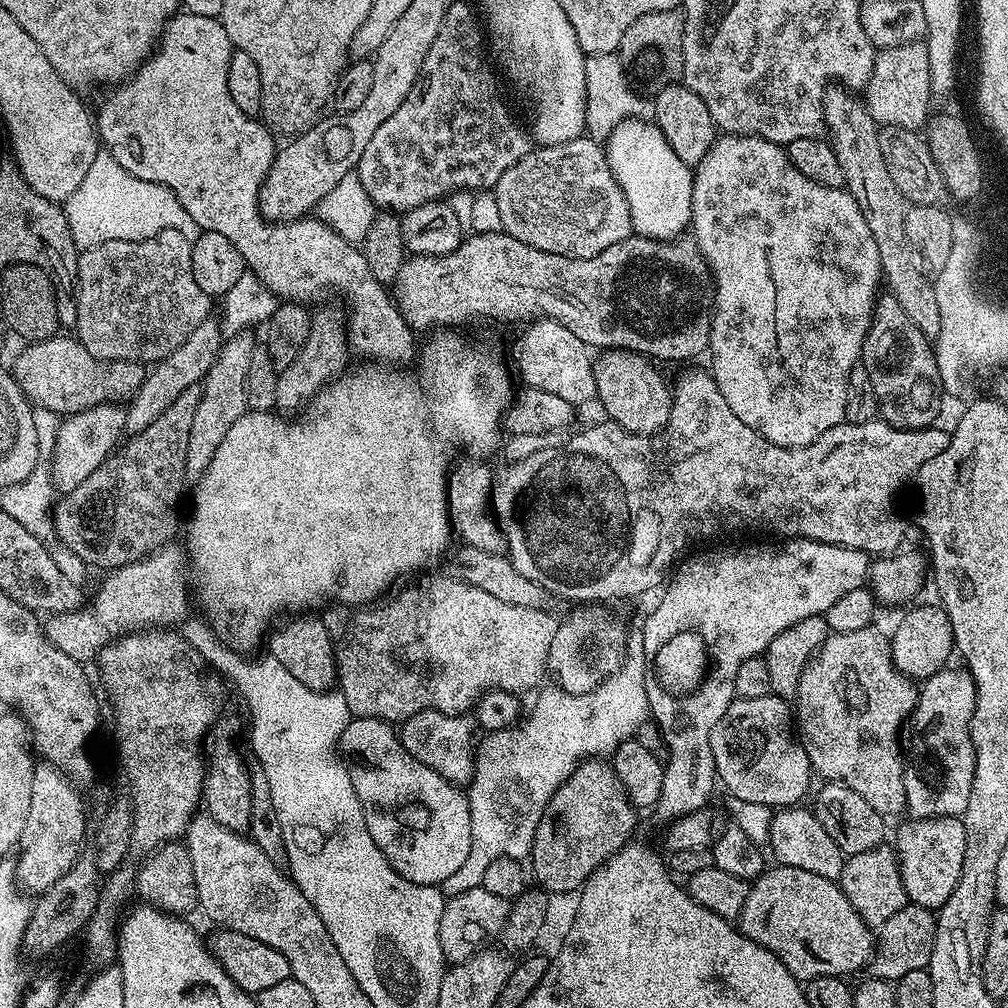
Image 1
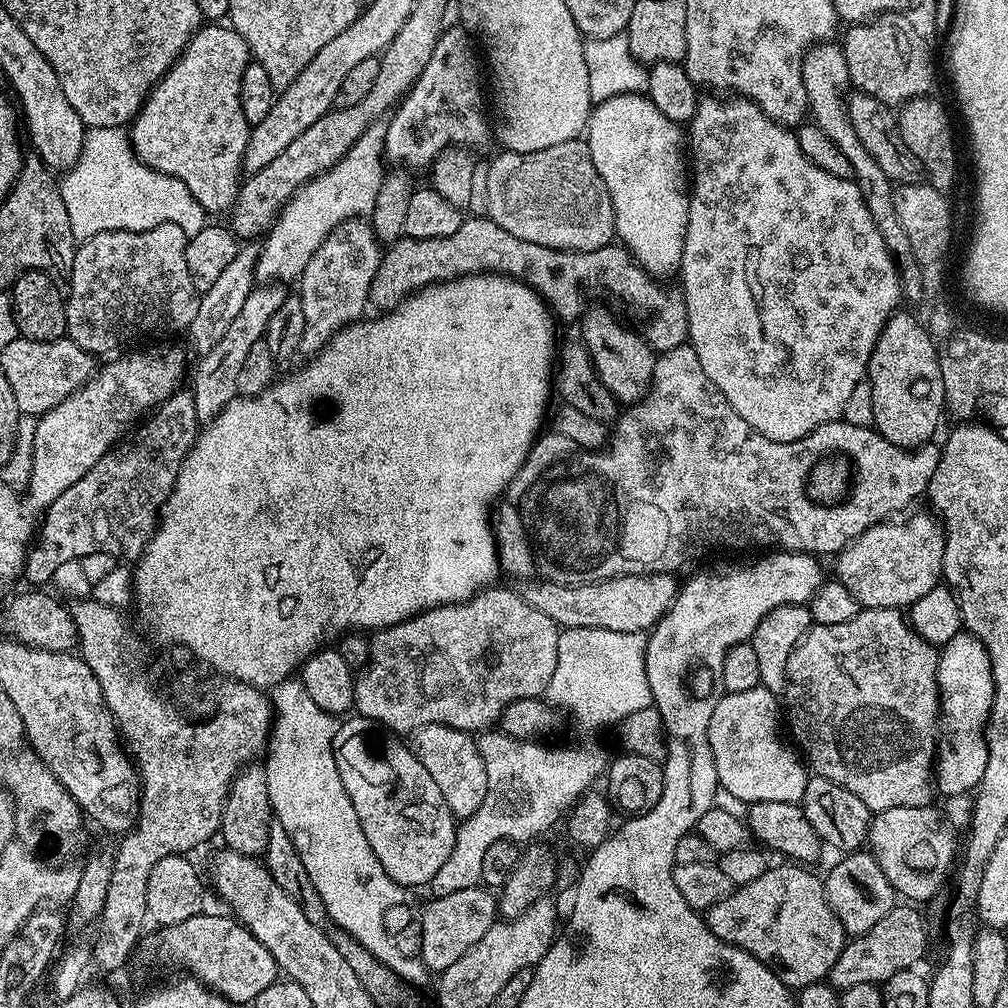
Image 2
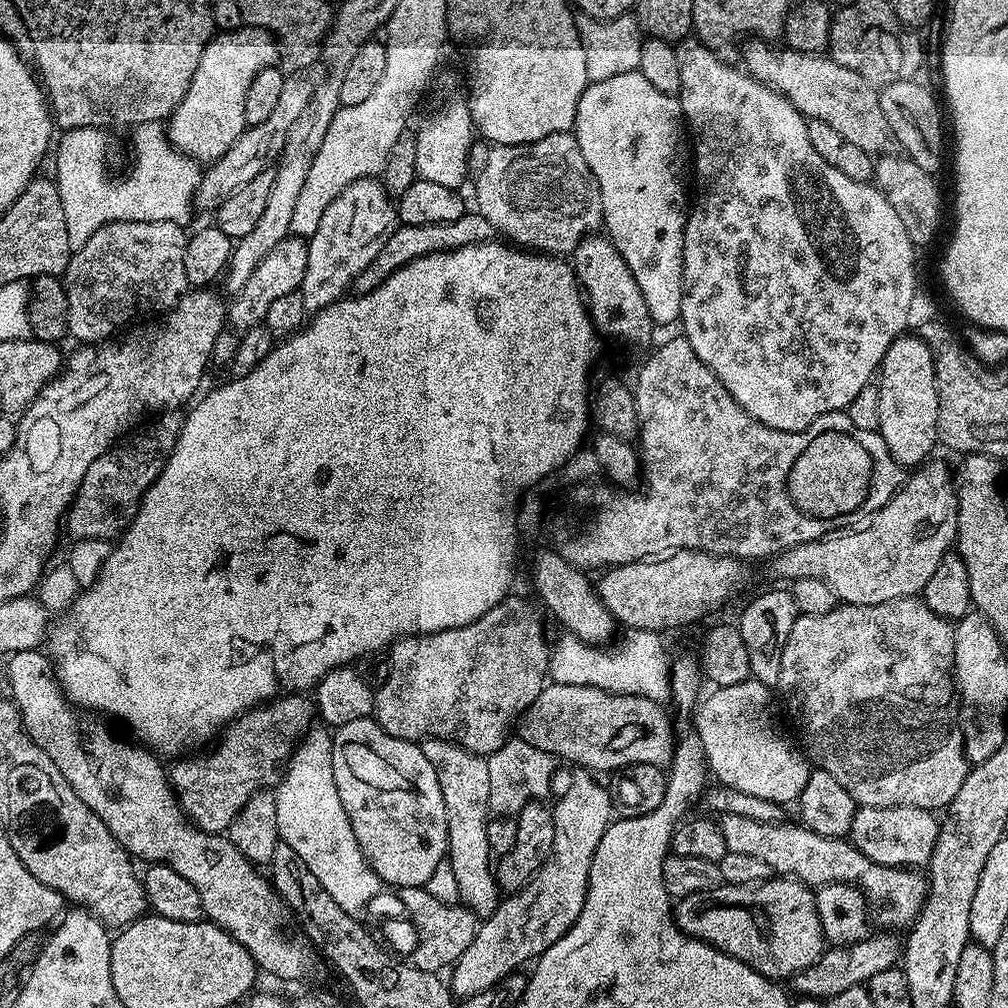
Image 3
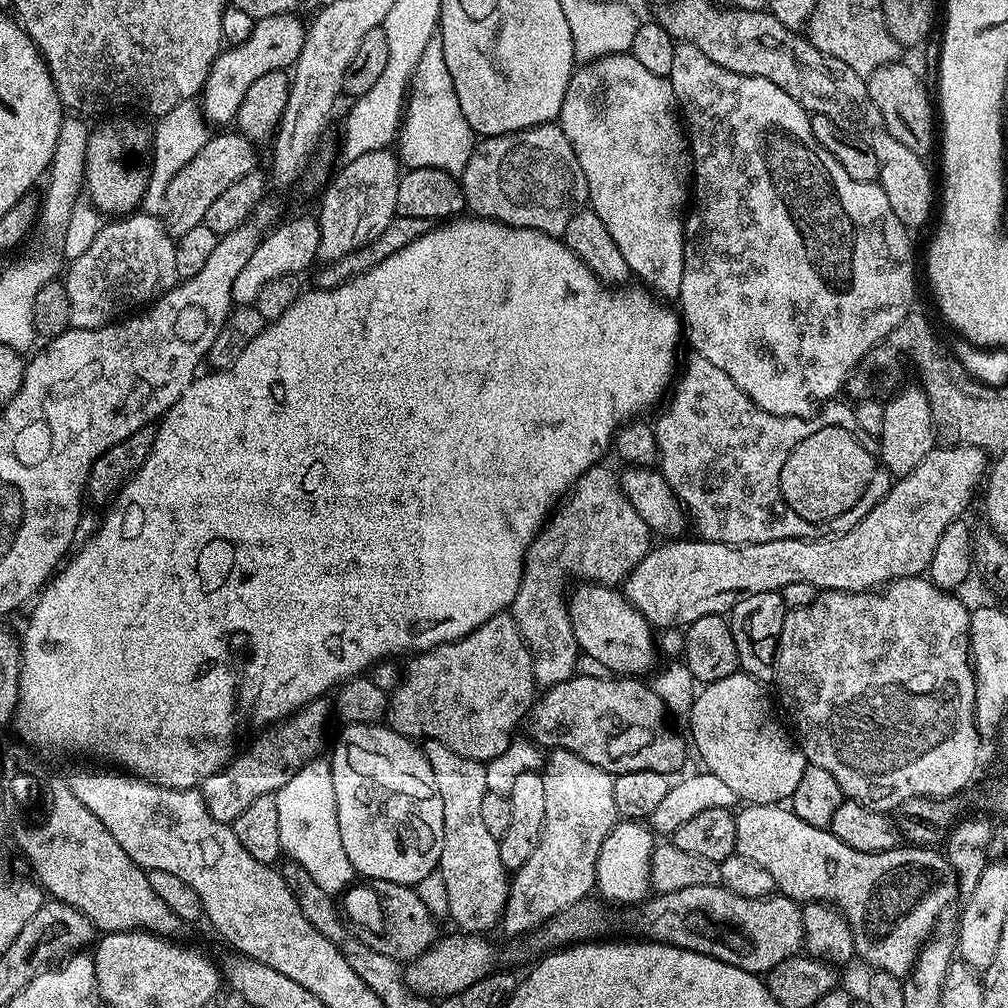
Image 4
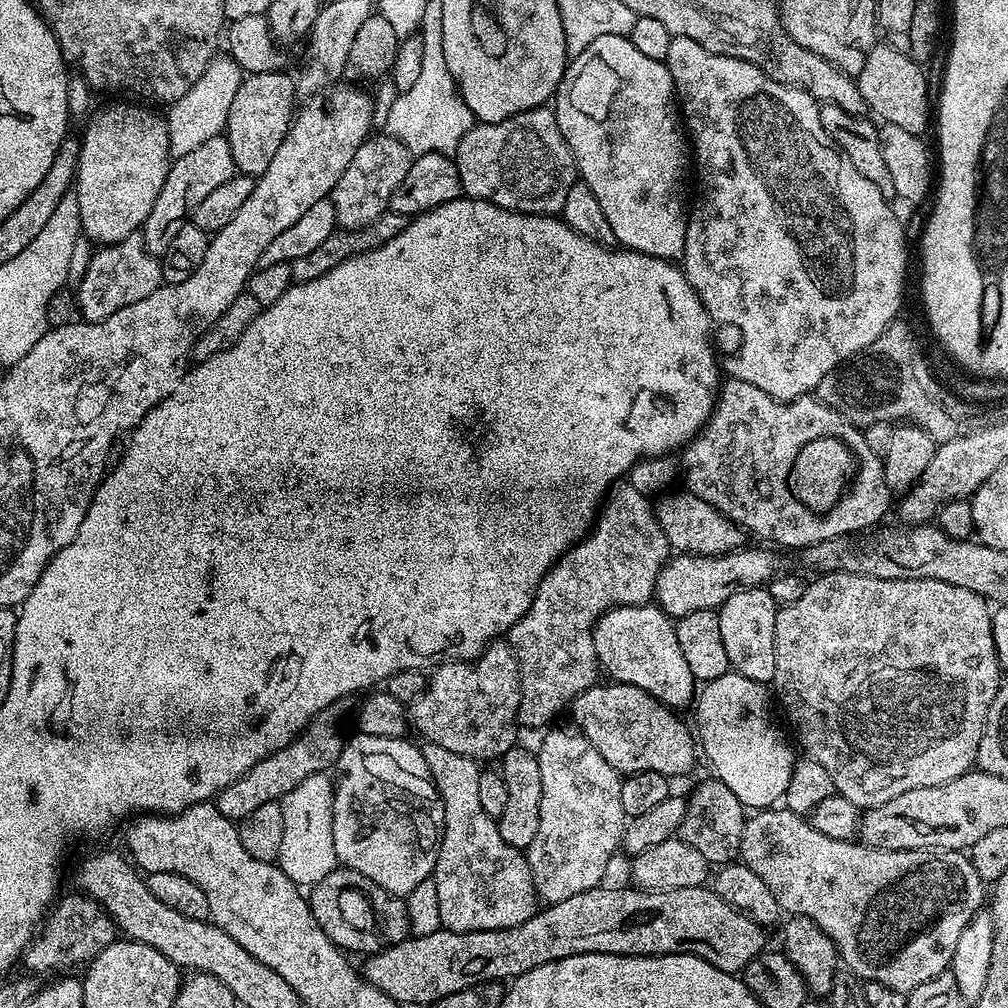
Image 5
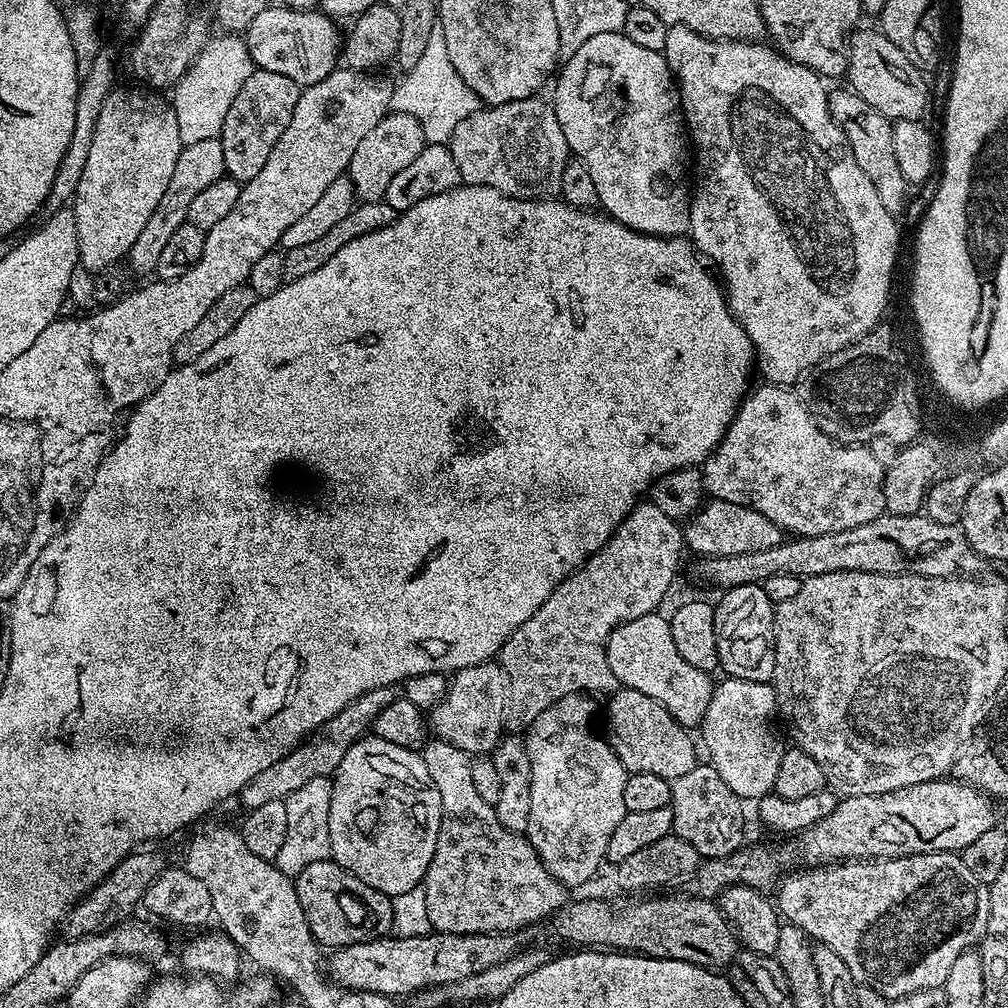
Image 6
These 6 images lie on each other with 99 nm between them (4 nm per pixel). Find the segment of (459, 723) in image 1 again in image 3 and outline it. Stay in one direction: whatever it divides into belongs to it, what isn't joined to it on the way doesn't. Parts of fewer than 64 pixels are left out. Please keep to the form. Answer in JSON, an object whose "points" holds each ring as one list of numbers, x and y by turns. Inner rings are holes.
{"points":[[425,738,419,741,422,754,430,761,430,766,438,774,438,786,442,790,442,802,446,802,446,822,448,823,448,851,446,862,454,870,454,882,458,882,459,903,477,917,492,915,502,899,500,885,496,882,494,857,490,842,486,838,490,809,490,770,483,756,474,754,451,740]]}

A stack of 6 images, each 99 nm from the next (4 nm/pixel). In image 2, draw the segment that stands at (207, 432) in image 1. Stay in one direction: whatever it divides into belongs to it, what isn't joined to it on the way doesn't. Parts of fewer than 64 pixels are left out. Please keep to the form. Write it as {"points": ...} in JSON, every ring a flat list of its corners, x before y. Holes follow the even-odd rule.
{"points":[[279,282,261,283,259,286,253,287,252,292,246,298,246,303,242,305,242,310,238,310,238,318,234,318,230,330,226,330,226,334,222,334,222,342,218,342,218,346,214,346,214,350,203,353,197,359,200,361,196,364,196,373,193,376,191,373,190,391,194,398,194,410,198,410,200,421,213,420,230,401,236,399,238,374,242,374,242,362,246,362,254,342,264,339,268,321,289,295,289,289]]}

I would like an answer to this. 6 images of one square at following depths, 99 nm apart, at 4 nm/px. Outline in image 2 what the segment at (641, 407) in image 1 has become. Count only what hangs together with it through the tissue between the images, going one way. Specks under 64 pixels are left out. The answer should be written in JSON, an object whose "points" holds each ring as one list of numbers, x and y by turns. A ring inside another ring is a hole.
{"points":[[589,307,585,311,578,327,584,337,582,343,592,359,596,376,614,394,621,405,631,406,644,399,652,387,652,375,656,365,657,353,639,331,631,332,624,324,616,321,612,312,604,308]]}

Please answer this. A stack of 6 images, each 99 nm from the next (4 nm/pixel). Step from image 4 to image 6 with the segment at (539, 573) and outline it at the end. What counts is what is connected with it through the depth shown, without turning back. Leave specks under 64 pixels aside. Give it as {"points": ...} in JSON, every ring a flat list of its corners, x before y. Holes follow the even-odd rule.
{"points":[[637,503,607,543,561,582,546,602,522,626,518,626,514,634,510,634,498,653,498,663,504,669,506,681,506,724,509,729,527,730,542,710,550,710,554,702,575,692,611,694,617,691,616,679,607,662,610,634,619,624,651,616,659,609,656,607,663,602,664,595,676,580,676,571,680,568,680,548,681,525,658,510,654,503]]}

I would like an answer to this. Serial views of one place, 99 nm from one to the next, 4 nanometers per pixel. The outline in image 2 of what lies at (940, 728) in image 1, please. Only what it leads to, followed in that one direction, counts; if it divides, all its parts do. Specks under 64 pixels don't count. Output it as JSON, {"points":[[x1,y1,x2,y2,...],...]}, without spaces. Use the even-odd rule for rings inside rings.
{"points":[[961,630,942,645,936,661,936,682,940,687,938,724,942,731,936,745,934,788,939,795,941,792,944,796,960,796,963,792,975,790,986,770,988,743,984,727,988,725,992,695,996,689,988,651,978,637]]}

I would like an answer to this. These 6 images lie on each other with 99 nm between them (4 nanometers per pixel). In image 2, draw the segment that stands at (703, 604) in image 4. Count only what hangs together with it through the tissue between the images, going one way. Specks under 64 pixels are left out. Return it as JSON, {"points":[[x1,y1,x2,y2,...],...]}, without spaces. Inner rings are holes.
{"points":[[925,512,909,520,897,519,895,522,870,526,870,530,835,553,835,579,840,580,850,594,854,594,861,608,908,610,941,583,944,571,944,526,935,515],[645,572,643,576,615,576,589,584,556,584,553,580,524,582,519,585,520,596,542,610,561,629,601,628,619,632,644,632,656,627,666,610,676,600,678,580,668,573]]}

